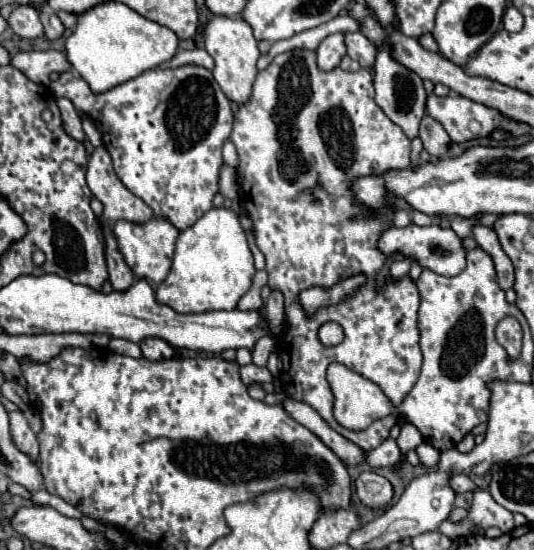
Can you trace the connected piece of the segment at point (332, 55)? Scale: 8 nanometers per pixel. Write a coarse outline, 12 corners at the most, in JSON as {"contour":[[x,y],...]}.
{"contour":[[341,33],[325,37],[317,47],[317,67],[333,71],[345,57]]}

